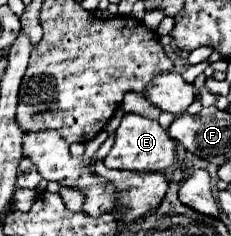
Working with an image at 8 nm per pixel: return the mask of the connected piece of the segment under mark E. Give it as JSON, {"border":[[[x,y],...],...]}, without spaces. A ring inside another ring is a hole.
{"border":[[[127,113],[115,131],[115,143],[109,155],[103,159],[109,169],[129,169],[129,171],[161,171],[175,161],[175,143],[159,121],[151,121],[137,113]]]}

